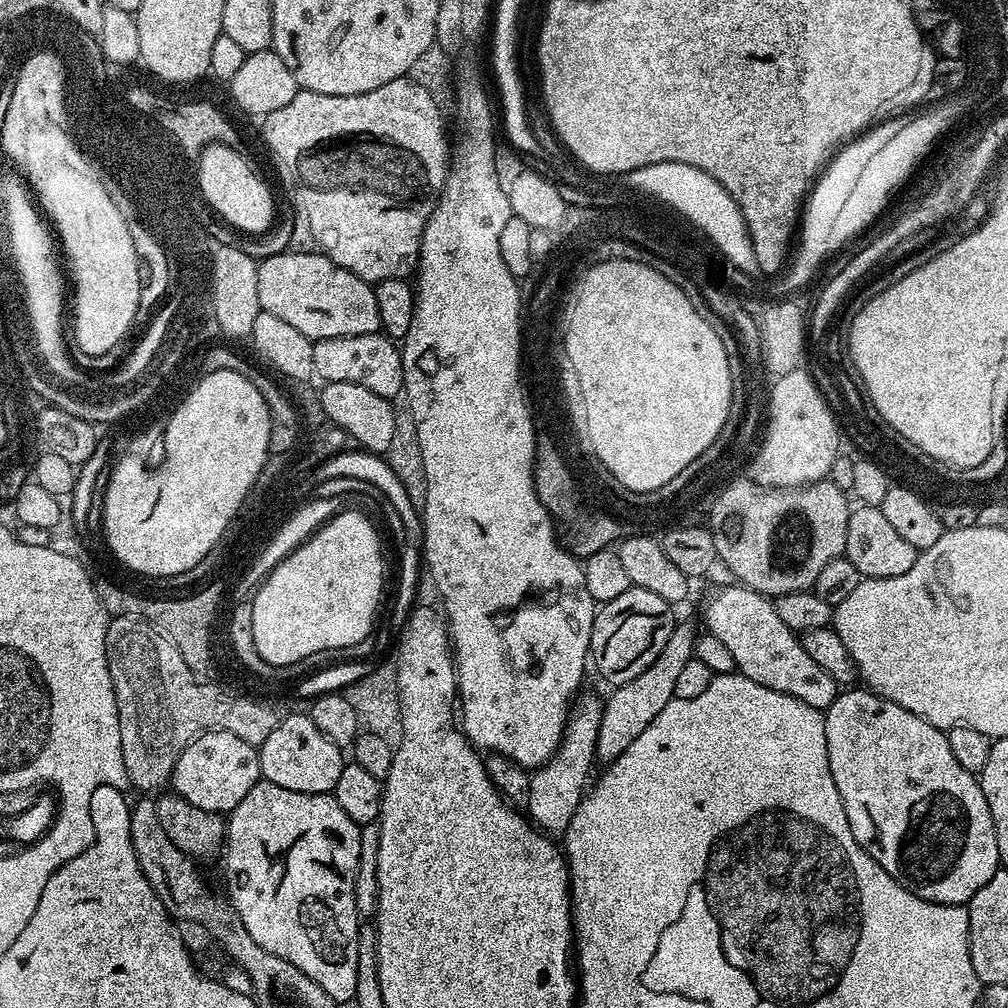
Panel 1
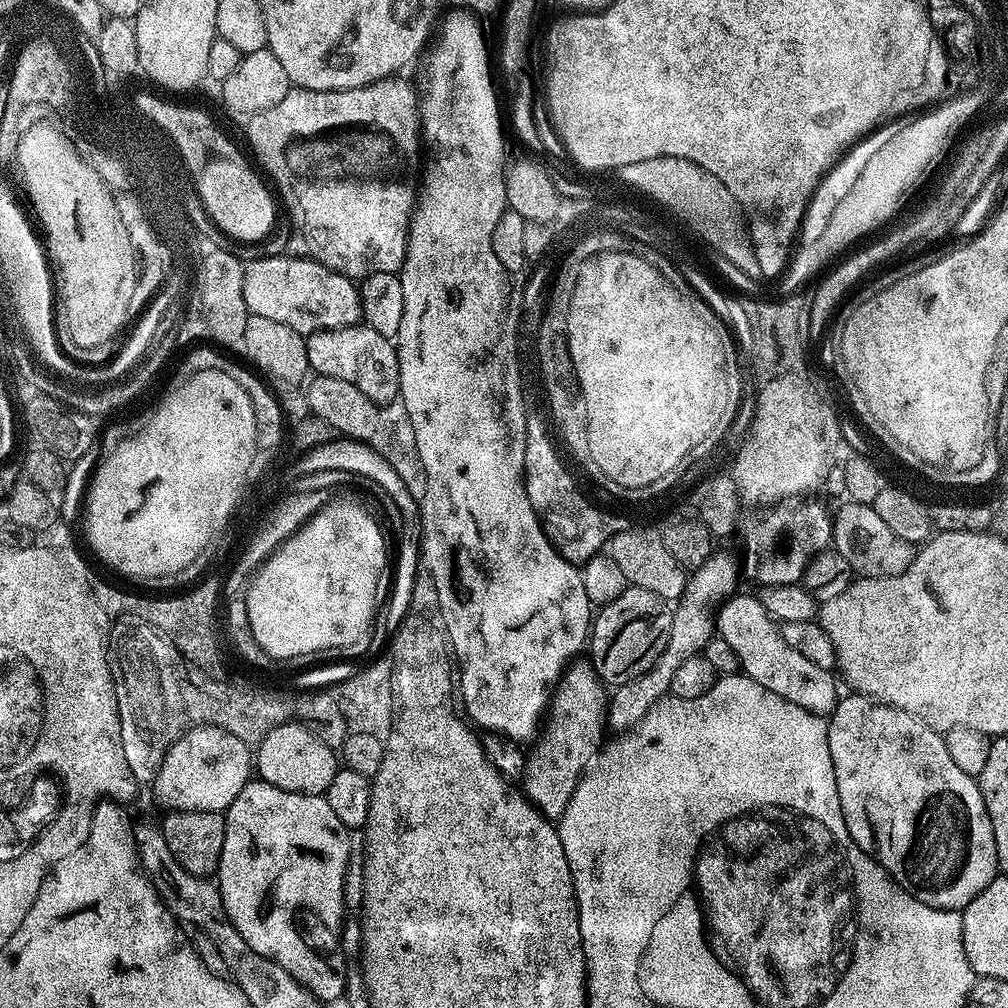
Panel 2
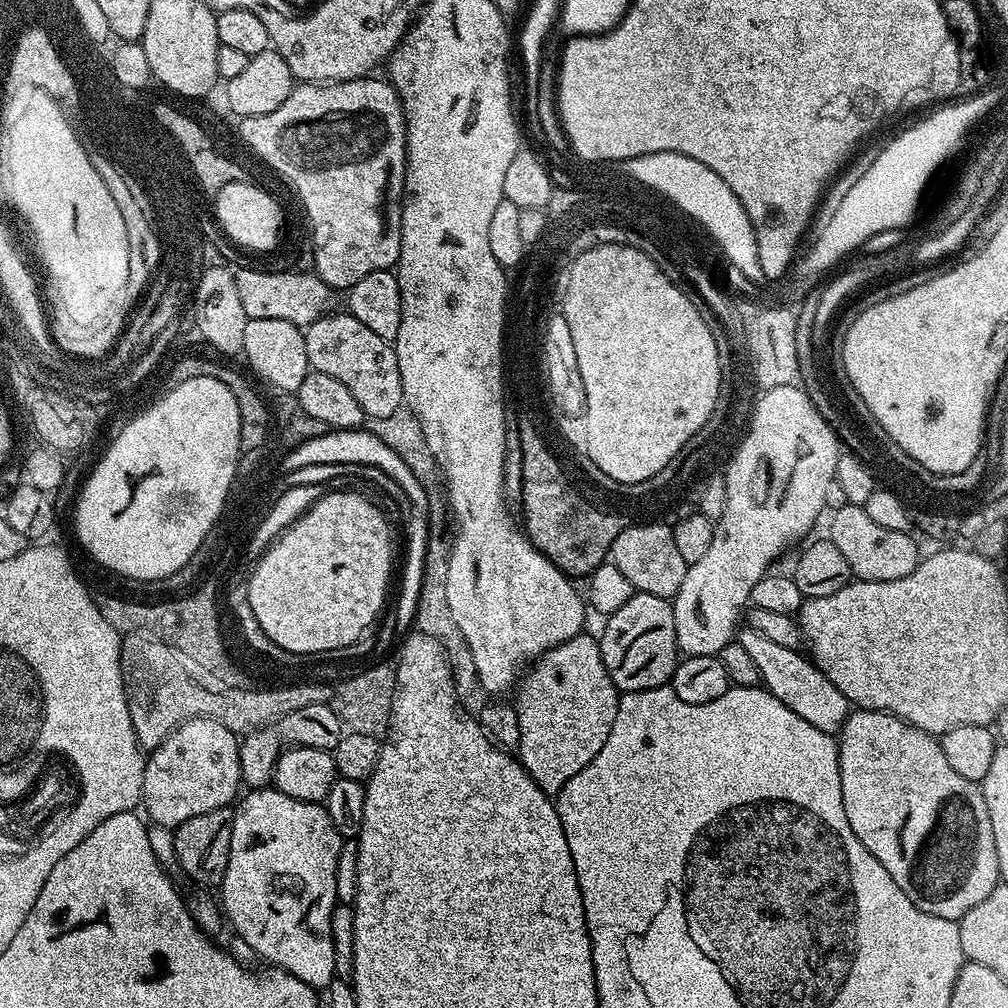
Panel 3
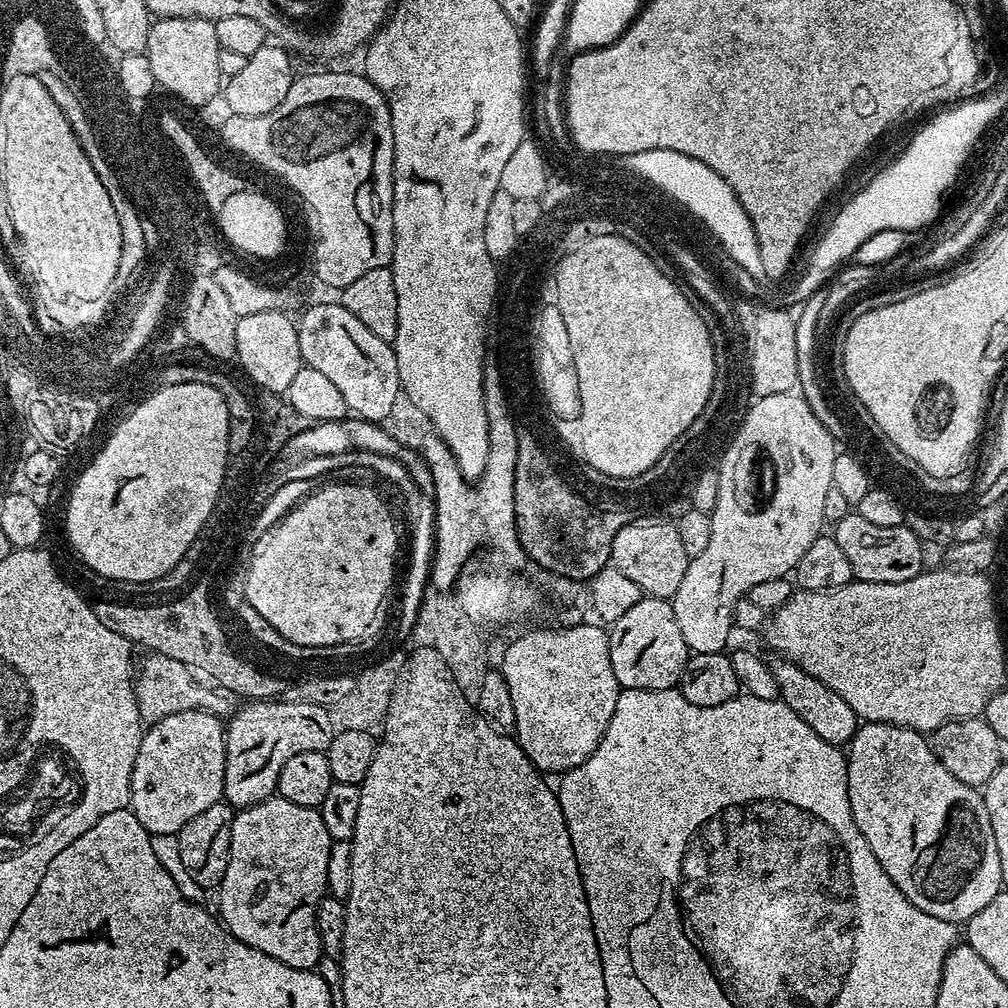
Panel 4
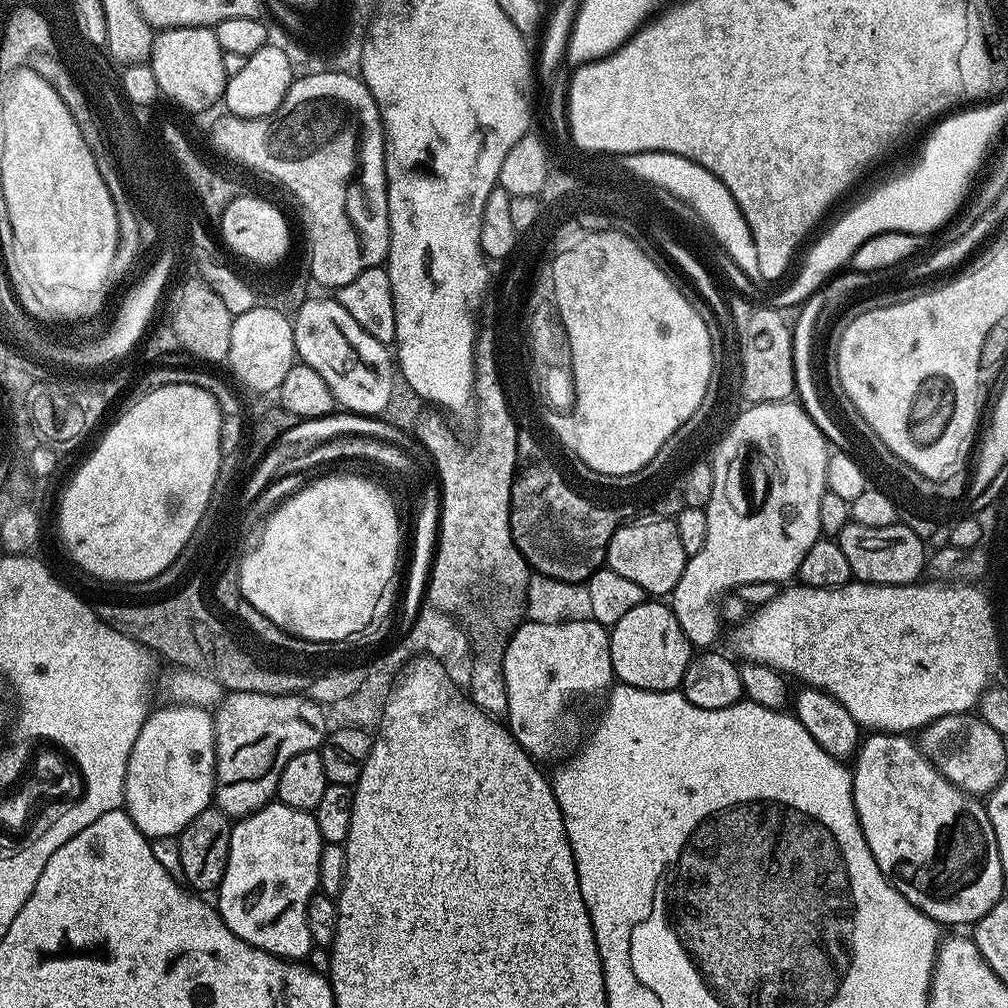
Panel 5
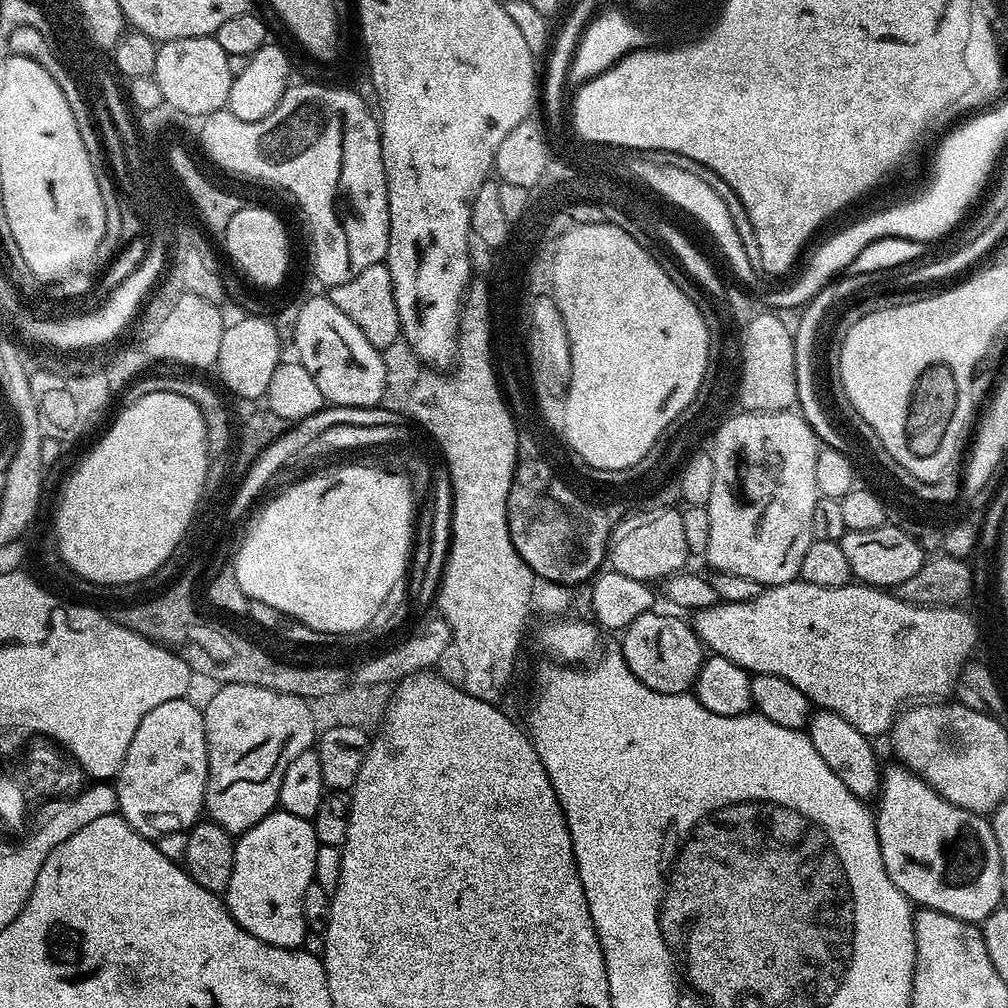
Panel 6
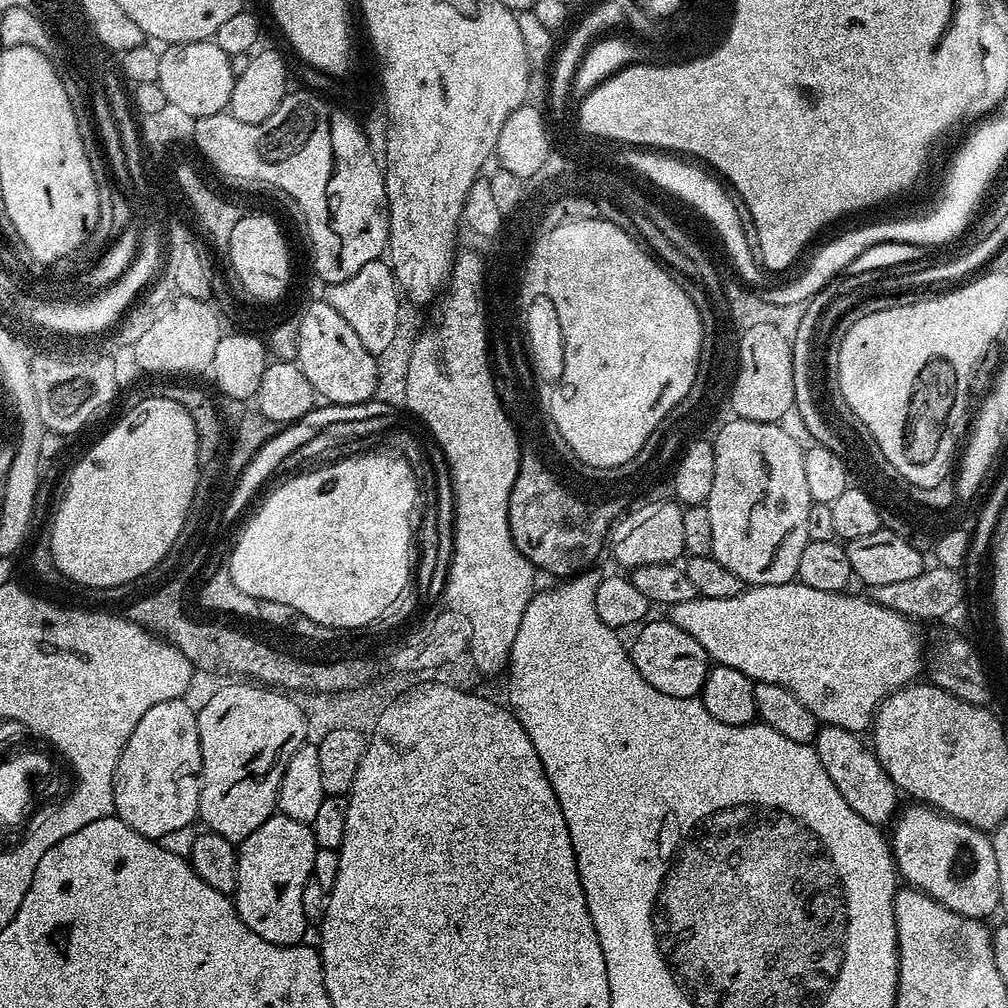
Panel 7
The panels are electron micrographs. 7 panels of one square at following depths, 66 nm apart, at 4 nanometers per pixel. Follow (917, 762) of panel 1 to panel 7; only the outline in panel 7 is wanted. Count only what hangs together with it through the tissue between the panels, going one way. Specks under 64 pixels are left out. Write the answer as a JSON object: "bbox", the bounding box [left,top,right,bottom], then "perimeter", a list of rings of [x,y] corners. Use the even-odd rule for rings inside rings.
{"bbox":[890,804,1000,918],"perimeter":[[[926,804],[909,805],[897,815],[890,832],[892,858],[903,883],[925,892],[959,916],[988,918],[992,911],[995,913],[1000,906],[1000,891],[991,835]]]}

